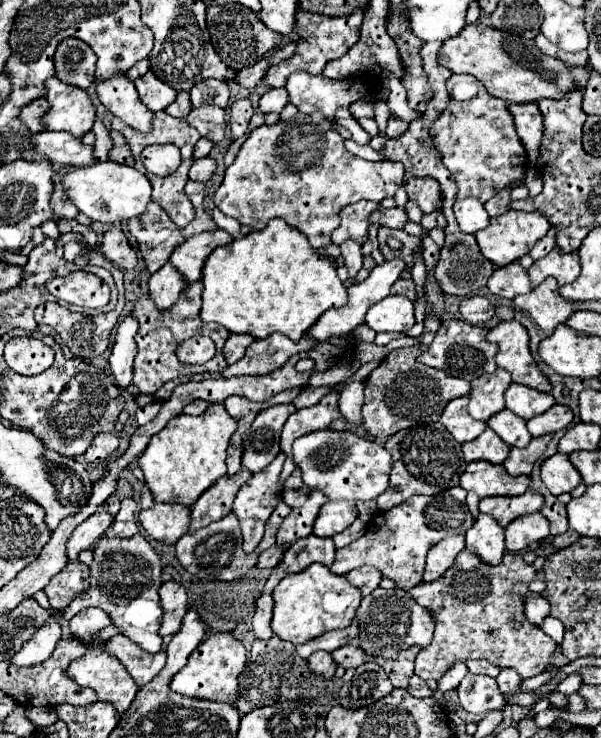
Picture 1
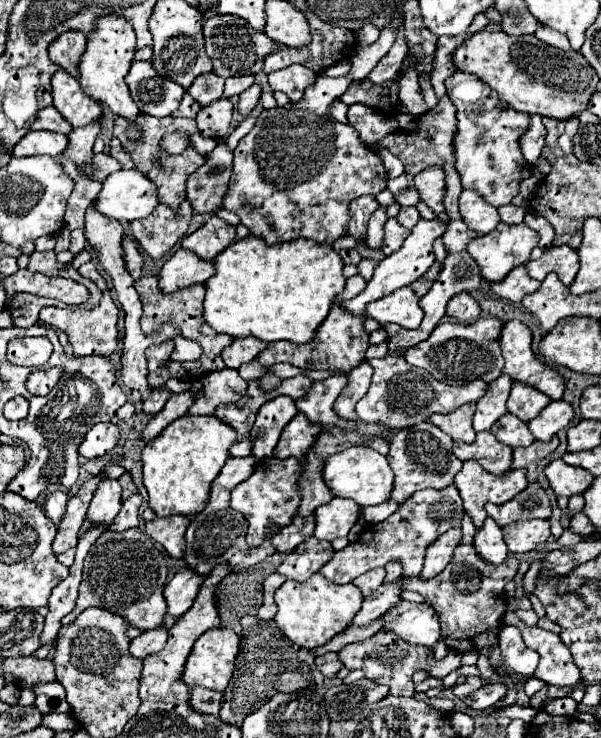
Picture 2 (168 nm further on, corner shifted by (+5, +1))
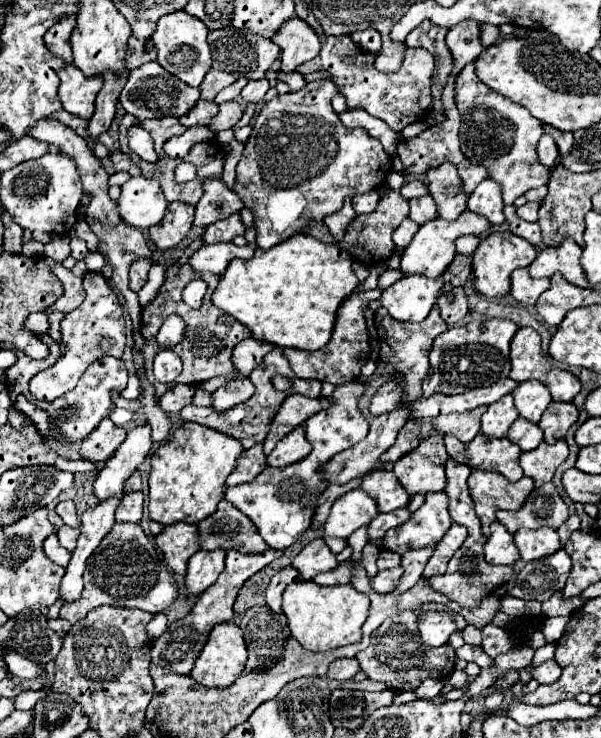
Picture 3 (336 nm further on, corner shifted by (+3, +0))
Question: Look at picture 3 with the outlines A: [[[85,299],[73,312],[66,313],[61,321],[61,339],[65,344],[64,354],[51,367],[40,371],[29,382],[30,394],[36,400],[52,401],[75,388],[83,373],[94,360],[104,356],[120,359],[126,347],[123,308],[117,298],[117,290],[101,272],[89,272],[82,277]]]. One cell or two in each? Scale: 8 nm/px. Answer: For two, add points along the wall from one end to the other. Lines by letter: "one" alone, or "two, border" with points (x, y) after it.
A: one

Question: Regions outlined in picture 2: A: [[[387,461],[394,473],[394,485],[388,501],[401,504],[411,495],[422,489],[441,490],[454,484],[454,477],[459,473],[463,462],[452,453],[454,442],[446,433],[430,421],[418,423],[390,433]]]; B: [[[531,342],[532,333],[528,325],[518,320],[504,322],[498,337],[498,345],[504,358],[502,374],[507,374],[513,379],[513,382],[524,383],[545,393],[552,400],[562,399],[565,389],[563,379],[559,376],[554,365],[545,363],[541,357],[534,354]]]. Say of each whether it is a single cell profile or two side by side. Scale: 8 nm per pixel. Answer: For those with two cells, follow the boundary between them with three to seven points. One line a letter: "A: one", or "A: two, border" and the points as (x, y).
A: one
B: one

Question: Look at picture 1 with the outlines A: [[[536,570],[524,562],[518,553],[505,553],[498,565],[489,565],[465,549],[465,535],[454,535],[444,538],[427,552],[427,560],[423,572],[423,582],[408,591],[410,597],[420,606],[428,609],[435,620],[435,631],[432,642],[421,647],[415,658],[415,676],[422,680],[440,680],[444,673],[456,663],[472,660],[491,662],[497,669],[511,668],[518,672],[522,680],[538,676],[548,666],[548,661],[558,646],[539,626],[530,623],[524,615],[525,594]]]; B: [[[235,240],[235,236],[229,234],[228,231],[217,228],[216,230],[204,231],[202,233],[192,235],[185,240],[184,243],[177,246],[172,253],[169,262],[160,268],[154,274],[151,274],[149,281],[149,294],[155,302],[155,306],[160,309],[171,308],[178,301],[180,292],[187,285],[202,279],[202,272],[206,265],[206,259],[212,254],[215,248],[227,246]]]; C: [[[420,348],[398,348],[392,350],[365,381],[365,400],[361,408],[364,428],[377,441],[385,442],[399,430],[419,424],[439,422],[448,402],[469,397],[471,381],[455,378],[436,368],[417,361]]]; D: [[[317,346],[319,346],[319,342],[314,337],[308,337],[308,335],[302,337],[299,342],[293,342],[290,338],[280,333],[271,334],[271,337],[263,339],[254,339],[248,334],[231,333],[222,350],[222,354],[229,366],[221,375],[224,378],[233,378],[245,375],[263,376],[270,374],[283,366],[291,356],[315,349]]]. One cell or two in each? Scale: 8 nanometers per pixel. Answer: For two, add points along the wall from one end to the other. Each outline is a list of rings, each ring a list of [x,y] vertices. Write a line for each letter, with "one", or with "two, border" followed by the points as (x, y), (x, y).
A: two, border (465, 549), (454, 558), (453, 563), (436, 579), (423, 581)
B: two, border (169, 260), (186, 280), (187, 284)
C: one
D: two, border (254, 339), (244, 354), (237, 361), (229, 365)

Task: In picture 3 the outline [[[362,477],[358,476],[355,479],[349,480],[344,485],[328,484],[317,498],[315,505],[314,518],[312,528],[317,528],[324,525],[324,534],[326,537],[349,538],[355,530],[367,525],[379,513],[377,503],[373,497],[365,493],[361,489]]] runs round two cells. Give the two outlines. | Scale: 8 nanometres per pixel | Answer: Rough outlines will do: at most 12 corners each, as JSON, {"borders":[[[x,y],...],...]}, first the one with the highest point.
{"borders":[[[362,477],[328,484],[317,498],[312,528],[325,524],[335,500],[360,488]],[[356,488],[339,496],[326,537],[349,538],[373,521],[377,503]]]}

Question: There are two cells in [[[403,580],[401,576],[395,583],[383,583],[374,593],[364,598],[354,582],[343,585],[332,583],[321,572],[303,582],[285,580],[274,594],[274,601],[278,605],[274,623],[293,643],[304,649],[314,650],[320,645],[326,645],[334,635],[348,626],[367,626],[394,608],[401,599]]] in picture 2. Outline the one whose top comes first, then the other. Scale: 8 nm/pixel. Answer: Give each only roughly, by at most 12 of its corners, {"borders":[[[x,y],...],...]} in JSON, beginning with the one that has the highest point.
{"borders":[[[321,572],[285,580],[274,623],[307,650],[348,628],[363,594]],[[403,580],[383,583],[364,597],[350,626],[367,626],[394,608]]]}

